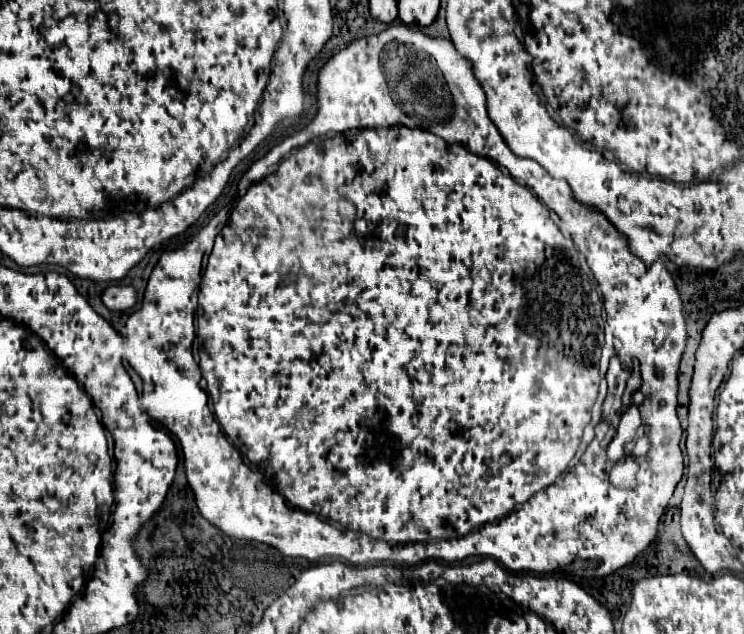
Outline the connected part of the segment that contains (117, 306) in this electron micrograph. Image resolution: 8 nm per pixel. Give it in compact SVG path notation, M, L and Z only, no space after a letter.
M110 285L102 293L102 301L112 311L126 311L136 303L136 289L132 285Z

